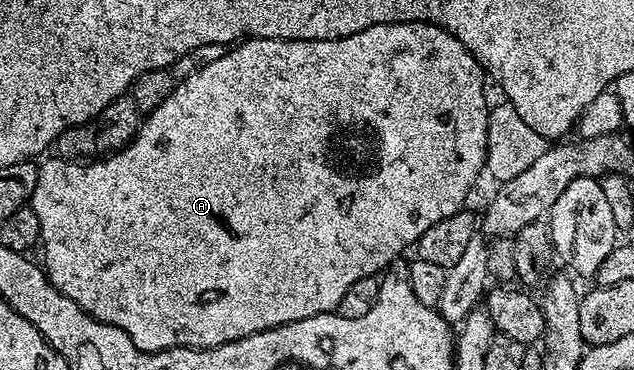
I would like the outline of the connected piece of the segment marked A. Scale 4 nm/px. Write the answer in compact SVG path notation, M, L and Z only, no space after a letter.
M404 21L394 25L376 25L367 27L367 31L359 31L355 35L347 35L339 39L326 41L284 41L283 39L263 39L250 37L232 47L226 48L225 54L215 63L207 63L201 69L195 70L190 77L180 78L174 84L171 95L159 107L155 107L137 127L137 134L124 149L110 153L108 157L94 159L88 163L66 161L56 155L50 156L50 161L42 160L37 170L37 182L33 188L31 208L35 211L35 219L39 219L39 250L45 274L49 281L67 299L79 303L85 313L90 313L97 321L119 327L145 353L158 353L164 349L207 349L219 347L228 341L243 339L247 335L255 335L259 331L267 331L271 327L279 327L287 323L295 323L299 319L307 319L311 315L331 313L336 310L339 299L343 299L343 291L364 277L371 277L388 270L393 261L405 248L416 246L417 240L427 227L431 227L439 219L447 219L462 208L469 188L477 181L477 176L483 173L485 163L486 141L488 139L488 123L490 110L485 107L485 85L481 82L483 70L477 60L459 43L457 37L451 35L439 25L431 25L428 21Z

